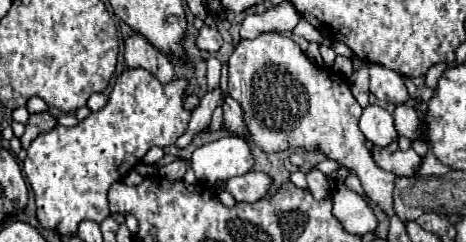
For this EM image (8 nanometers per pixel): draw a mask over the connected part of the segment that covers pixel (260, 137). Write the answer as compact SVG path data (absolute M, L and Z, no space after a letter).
M264 32L254 40L240 40L240 44L234 48L228 60L228 94L234 96L234 100L238 100L238 104L242 106L244 122L250 132L248 140L258 144L264 152L280 152L290 146L302 146L306 150L324 152L328 158L334 158L336 162L346 166L352 174L356 174L370 202L392 218L394 214L392 192L398 176L378 168L376 162L372 160L372 154L364 144L366 138L358 128L358 118L362 114L362 108L354 100L346 78L334 74L332 70L328 72L326 68L316 66L292 38L280 32Z

